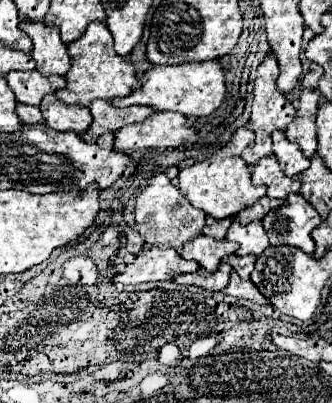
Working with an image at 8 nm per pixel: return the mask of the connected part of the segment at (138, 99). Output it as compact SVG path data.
M218 60L212 62L188 62L188 64L174 64L174 66L154 66L142 76L142 88L134 90L130 96L112 100L114 106L150 106L154 110L172 110L184 116L210 116L226 96L224 84L224 70Z

